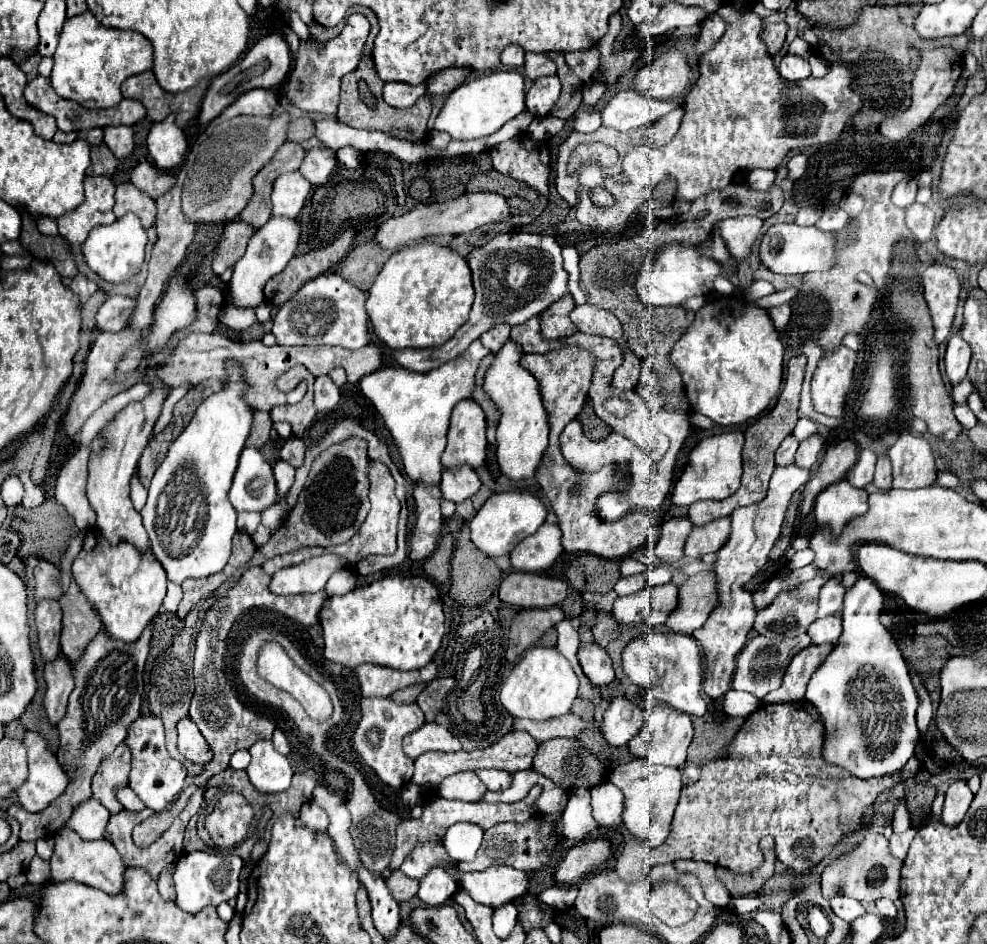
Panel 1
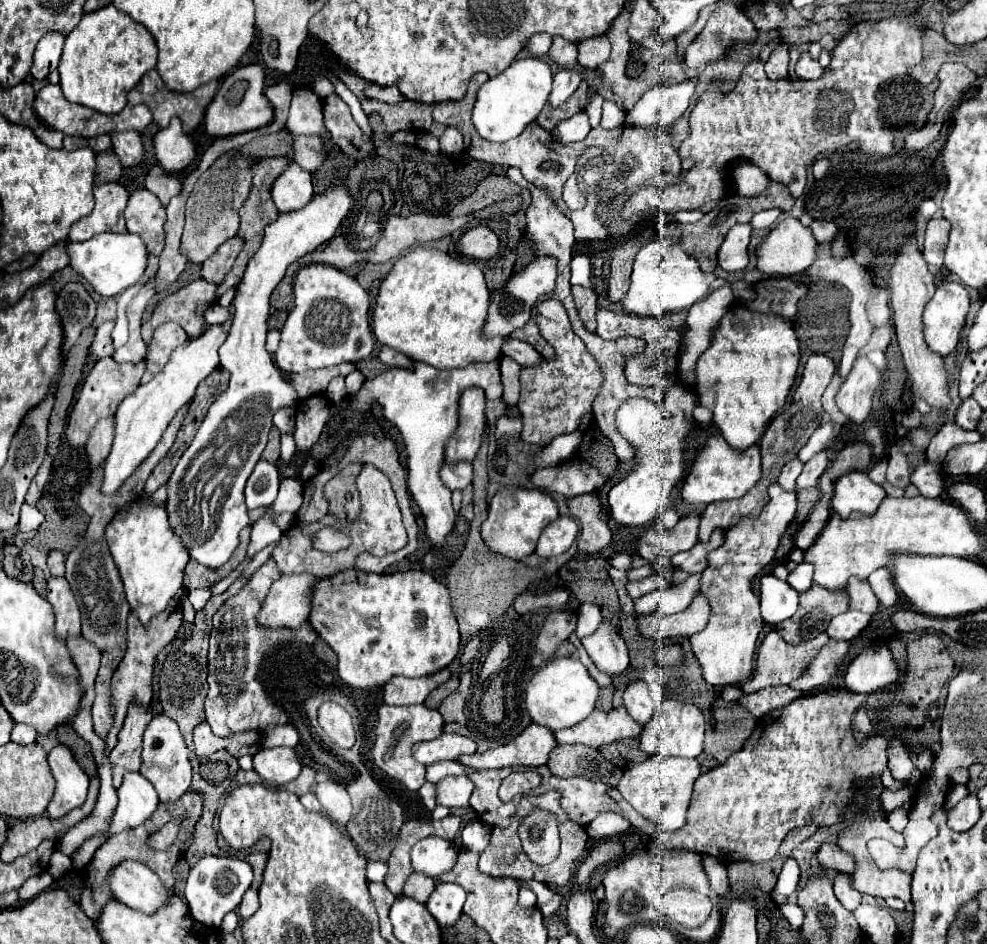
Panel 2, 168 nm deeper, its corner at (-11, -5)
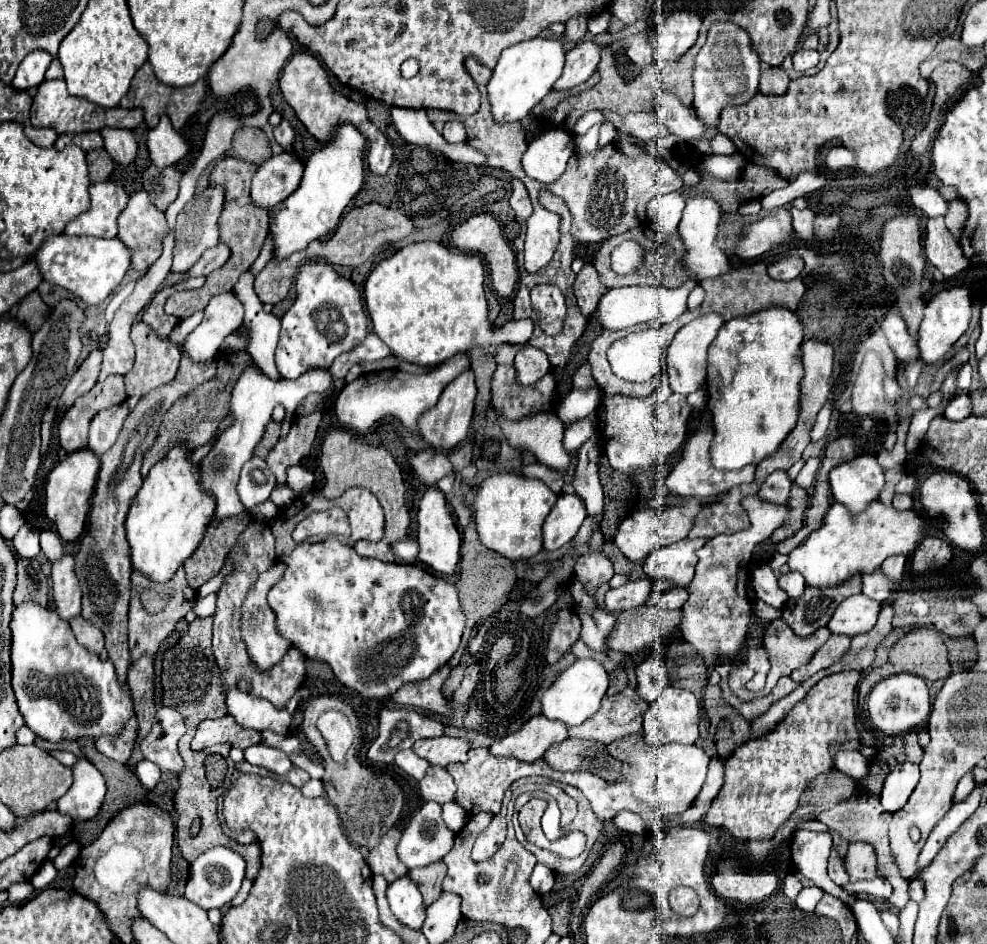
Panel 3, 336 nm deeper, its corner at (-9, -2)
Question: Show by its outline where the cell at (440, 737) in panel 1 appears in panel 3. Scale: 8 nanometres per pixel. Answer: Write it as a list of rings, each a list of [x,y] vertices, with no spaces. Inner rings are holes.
[[[441,735],[437,739],[419,739],[413,745],[413,751],[431,765],[447,767],[449,763],[463,763],[467,759],[469,741]]]

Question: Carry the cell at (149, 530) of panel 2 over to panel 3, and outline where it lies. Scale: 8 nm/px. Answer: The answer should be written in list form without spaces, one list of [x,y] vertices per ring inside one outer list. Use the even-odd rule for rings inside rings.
[[[183,441],[149,471],[127,513],[125,531],[133,569],[155,583],[169,581],[203,539],[213,511],[215,495],[201,487],[201,465],[191,461],[191,449]]]

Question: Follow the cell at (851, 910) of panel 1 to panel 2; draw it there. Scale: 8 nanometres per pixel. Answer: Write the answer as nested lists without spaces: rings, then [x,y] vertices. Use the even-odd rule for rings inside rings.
[[[837,874],[833,880],[833,888],[835,888],[835,896],[837,900],[849,910],[857,910],[861,906],[861,894],[851,886],[849,876],[847,874]]]

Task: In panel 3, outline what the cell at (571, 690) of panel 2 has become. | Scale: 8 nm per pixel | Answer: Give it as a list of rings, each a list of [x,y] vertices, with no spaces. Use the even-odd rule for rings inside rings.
[[[577,659],[569,669],[565,669],[557,681],[543,695],[543,715],[551,721],[563,721],[565,725],[581,725],[589,717],[593,717],[601,699],[609,687],[609,677],[603,665],[595,659]]]

